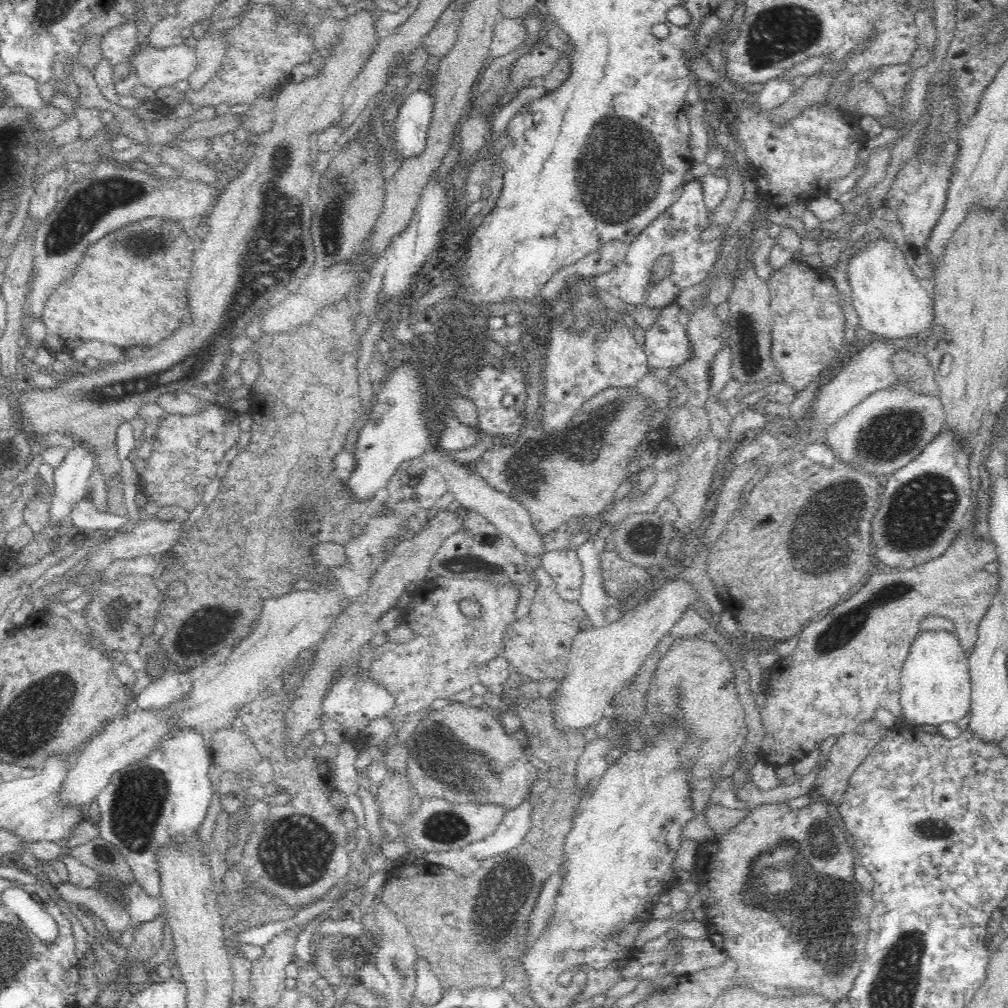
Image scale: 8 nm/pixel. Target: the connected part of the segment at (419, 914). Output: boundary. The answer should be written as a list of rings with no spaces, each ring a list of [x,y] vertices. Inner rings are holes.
[[[541,695],[525,705],[512,705],[511,710],[504,712],[515,713],[521,718],[527,733],[528,752],[549,767],[549,787],[538,796],[534,805],[530,835],[510,852],[484,860],[480,870],[468,878],[460,878],[452,870],[429,863],[424,872],[420,870],[418,878],[388,878],[378,893],[378,899],[384,901],[409,930],[417,958],[422,957],[432,964],[432,970],[444,988],[502,987],[506,980],[500,968],[502,958],[524,954],[518,944],[526,934],[526,920],[534,908],[542,882],[562,864],[564,840],[574,824],[572,814],[580,811],[599,783],[596,778],[585,790],[575,787],[577,760],[588,740],[582,730],[559,730],[549,696]]]

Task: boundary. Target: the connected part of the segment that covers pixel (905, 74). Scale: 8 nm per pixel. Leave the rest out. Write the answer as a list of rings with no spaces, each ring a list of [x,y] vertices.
[[[909,63],[884,65],[878,67],[868,81],[884,96],[886,102],[900,106],[904,87],[912,78],[914,71],[915,69],[912,69]]]

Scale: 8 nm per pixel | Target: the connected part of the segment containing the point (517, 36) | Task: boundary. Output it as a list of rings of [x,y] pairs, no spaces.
[[[524,17],[515,19],[501,18],[493,30],[492,42],[490,42],[490,54],[494,58],[508,55],[509,52],[518,50],[528,36]]]

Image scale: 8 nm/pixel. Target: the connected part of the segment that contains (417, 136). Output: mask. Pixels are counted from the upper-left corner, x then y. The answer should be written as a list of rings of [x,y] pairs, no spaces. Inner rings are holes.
[[[423,88],[409,94],[401,104],[393,138],[402,161],[424,152],[434,105],[435,99],[430,97],[428,89]]]

